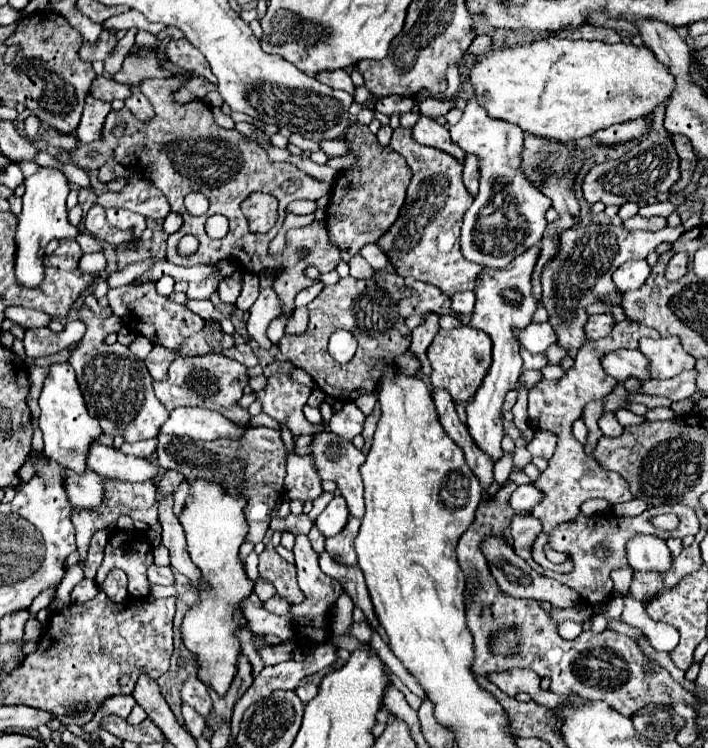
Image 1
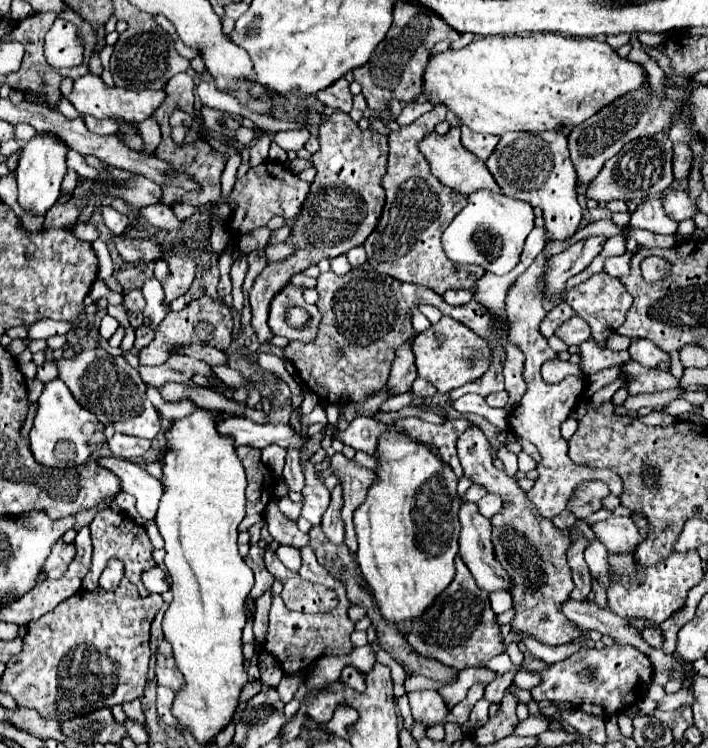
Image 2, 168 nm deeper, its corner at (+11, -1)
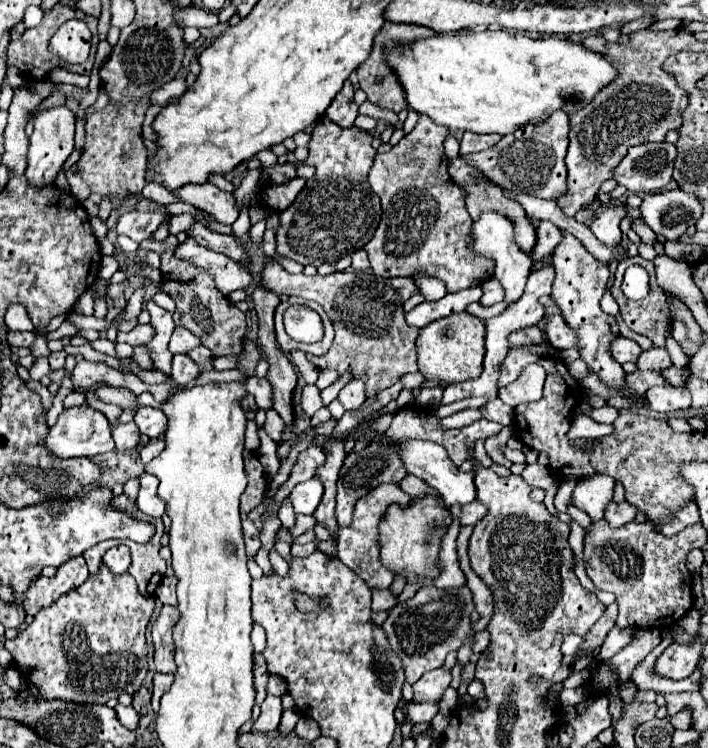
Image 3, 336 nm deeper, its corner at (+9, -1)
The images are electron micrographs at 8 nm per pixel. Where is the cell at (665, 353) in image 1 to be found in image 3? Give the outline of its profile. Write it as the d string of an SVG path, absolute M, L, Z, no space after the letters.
M618 336L614 342L612 342L612 356L624 364L624 362L636 362L642 354L642 348L638 342L630 340L630 338L624 338L624 336Z

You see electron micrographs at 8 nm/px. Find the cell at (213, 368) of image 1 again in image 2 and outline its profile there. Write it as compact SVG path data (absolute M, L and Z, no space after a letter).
M170 356L161 365L140 366L139 373L146 384L154 384L156 388L160 388L164 382L180 382L180 384L194 386L192 382L194 374L210 376L212 370L208 364L200 360L192 360L186 356Z

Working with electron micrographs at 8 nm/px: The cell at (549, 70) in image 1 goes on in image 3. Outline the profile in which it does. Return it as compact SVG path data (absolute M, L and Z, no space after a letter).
M484 30L478 34L438 34L414 42L410 48L394 48L388 54L388 64L398 74L406 92L408 106L420 114L428 114L434 122L450 130L472 130L476 134L510 134L524 124L540 124L556 110L572 116L590 104L600 88L618 78L618 70L598 52L588 50L580 42L542 38L534 40L508 30Z

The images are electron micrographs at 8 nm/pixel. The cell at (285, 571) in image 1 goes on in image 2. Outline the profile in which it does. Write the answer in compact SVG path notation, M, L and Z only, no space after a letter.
M266 548L264 554L264 564L270 574L280 578L284 582L282 590L282 600L284 604L294 610L294 612L310 612L310 614L324 614L336 608L338 598L332 588L318 586L318 584L308 584L298 576L298 572L288 570L276 556L274 550Z

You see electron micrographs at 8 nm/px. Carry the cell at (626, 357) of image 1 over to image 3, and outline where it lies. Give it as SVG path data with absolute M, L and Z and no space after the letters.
M654 386L648 388L646 398L650 400L650 410L654 412L672 412L672 410L684 410L690 408L692 394L686 386Z

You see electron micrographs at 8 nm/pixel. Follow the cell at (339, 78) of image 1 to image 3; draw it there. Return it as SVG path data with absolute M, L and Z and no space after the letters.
M350 80L344 82L344 88L336 94L332 104L326 110L326 116L338 126L352 126L358 116L358 104L354 102L354 88Z

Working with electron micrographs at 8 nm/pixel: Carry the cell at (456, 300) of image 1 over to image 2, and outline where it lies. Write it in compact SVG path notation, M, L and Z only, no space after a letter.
M448 290L444 294L444 302L448 304L466 304L472 300L472 290Z

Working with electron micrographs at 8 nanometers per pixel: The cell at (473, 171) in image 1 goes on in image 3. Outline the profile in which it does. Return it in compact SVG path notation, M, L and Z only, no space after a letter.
M464 132L462 142L460 142L460 154L472 154L472 152L482 152L486 148L492 148L502 136L498 134L474 134L474 132Z

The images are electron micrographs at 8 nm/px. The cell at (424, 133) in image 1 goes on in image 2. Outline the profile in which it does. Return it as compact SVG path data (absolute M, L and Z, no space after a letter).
M450 128L450 132L446 136L440 136L436 132L428 134L420 142L420 150L428 158L430 168L432 168L432 174L442 184L446 184L448 188L452 188L454 192L458 192L462 196L470 196L476 190L490 190L490 192L502 194L500 186L496 186L496 180L492 178L492 174L488 172L488 168L484 166L484 162L476 160L476 156L472 156L472 152L464 150L464 146L460 144L460 128Z

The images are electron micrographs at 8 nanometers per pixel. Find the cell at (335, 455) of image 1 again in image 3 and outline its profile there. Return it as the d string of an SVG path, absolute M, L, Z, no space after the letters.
M380 484L374 488L374 498L360 498L360 508L358 508L358 520L354 520L348 528L338 530L338 560L346 564L358 578L362 578L370 590L386 590L390 588L394 574L388 572L380 560L378 560L378 522L382 518L382 512L386 510L388 504L406 504L410 500L408 494L404 494L396 484Z

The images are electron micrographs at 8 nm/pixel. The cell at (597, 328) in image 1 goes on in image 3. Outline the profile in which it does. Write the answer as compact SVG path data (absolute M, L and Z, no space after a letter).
M554 314L546 322L546 334L548 334L550 344L554 348L558 348L558 350L566 350L566 348L578 346L578 336L574 336L574 330L566 324L566 320L562 320L560 314Z

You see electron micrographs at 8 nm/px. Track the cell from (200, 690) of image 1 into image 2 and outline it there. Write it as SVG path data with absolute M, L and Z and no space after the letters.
M160 640L156 648L156 680L158 684L172 688L174 692L178 692L180 684L184 684L180 670L176 668L176 662L174 662L172 646L166 640Z

